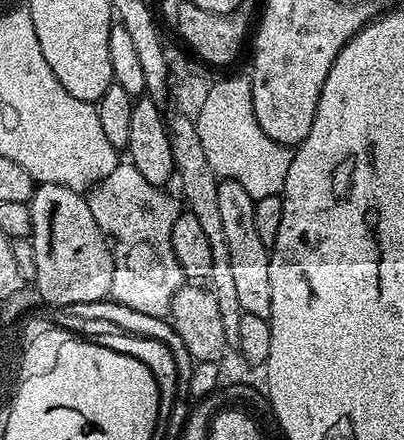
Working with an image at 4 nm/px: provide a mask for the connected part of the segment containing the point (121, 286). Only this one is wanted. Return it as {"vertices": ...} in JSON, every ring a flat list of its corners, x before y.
{"vertices":[[119,163,107,179,88,190,87,200,95,223,111,242,113,274,111,297,131,311,168,318,171,299,186,284,187,278,175,251,171,251,171,227,179,212,177,201,160,185,147,183,139,171,128,163]]}

